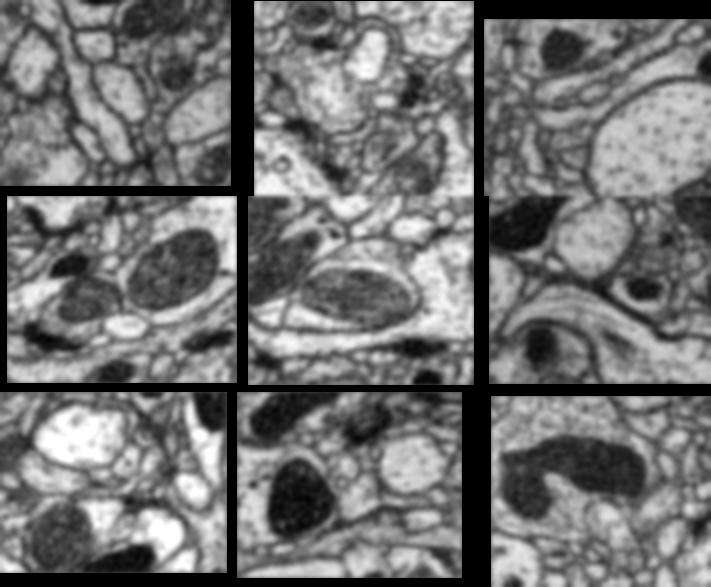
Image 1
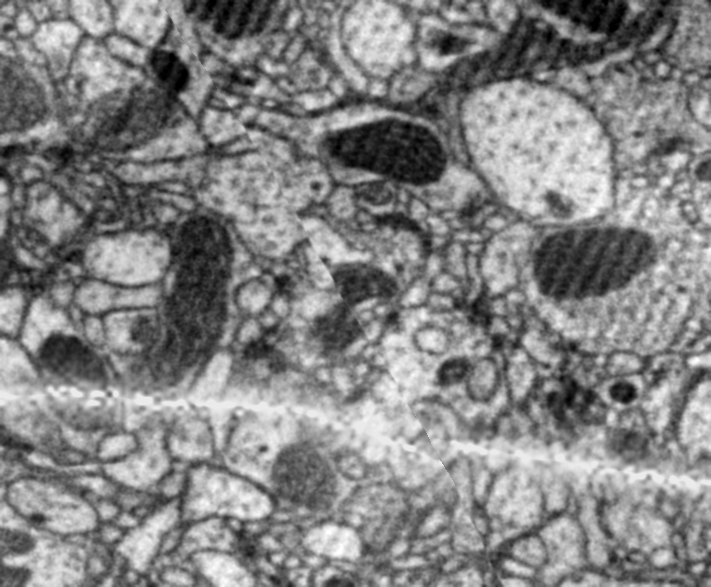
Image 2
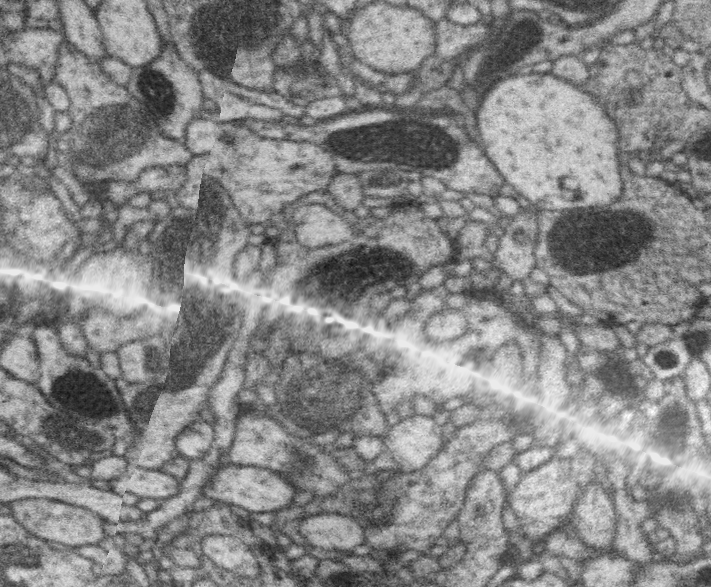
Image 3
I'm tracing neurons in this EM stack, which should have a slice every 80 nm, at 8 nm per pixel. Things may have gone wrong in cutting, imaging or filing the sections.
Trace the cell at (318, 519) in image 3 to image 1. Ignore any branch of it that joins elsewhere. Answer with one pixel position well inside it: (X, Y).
(126, 327)

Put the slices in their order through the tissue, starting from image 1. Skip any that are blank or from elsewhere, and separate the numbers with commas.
1, 2, 3

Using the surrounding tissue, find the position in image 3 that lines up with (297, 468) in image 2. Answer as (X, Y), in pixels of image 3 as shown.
(300, 455)

